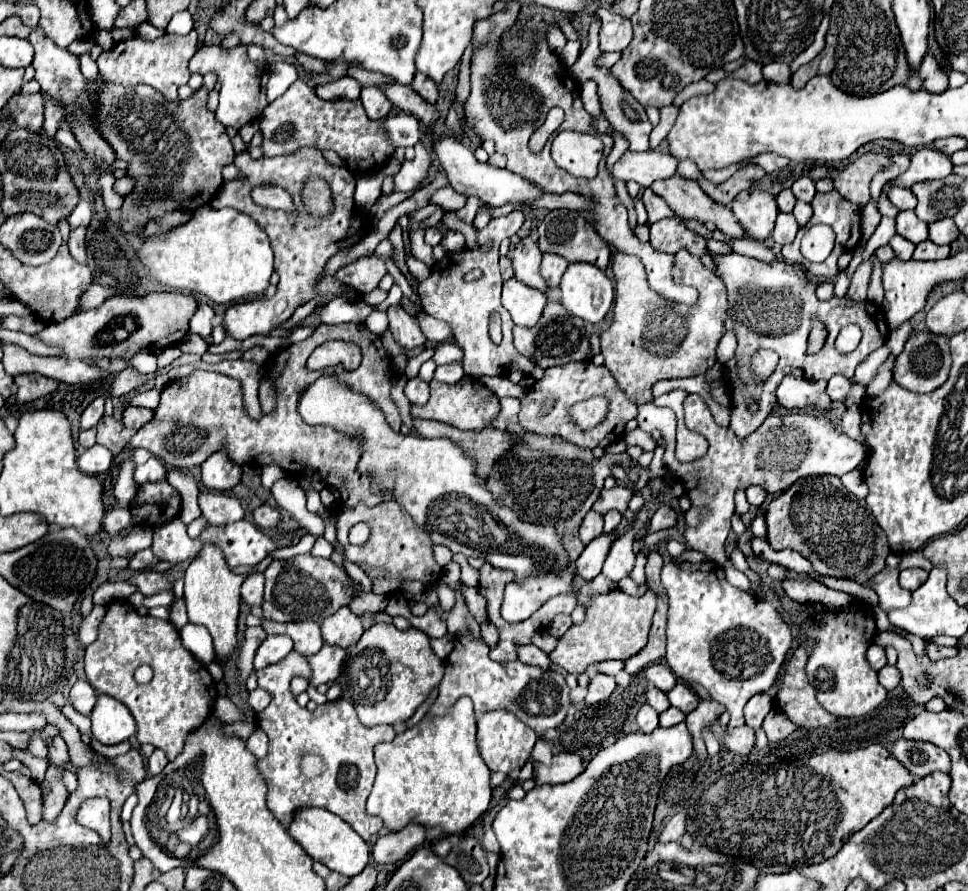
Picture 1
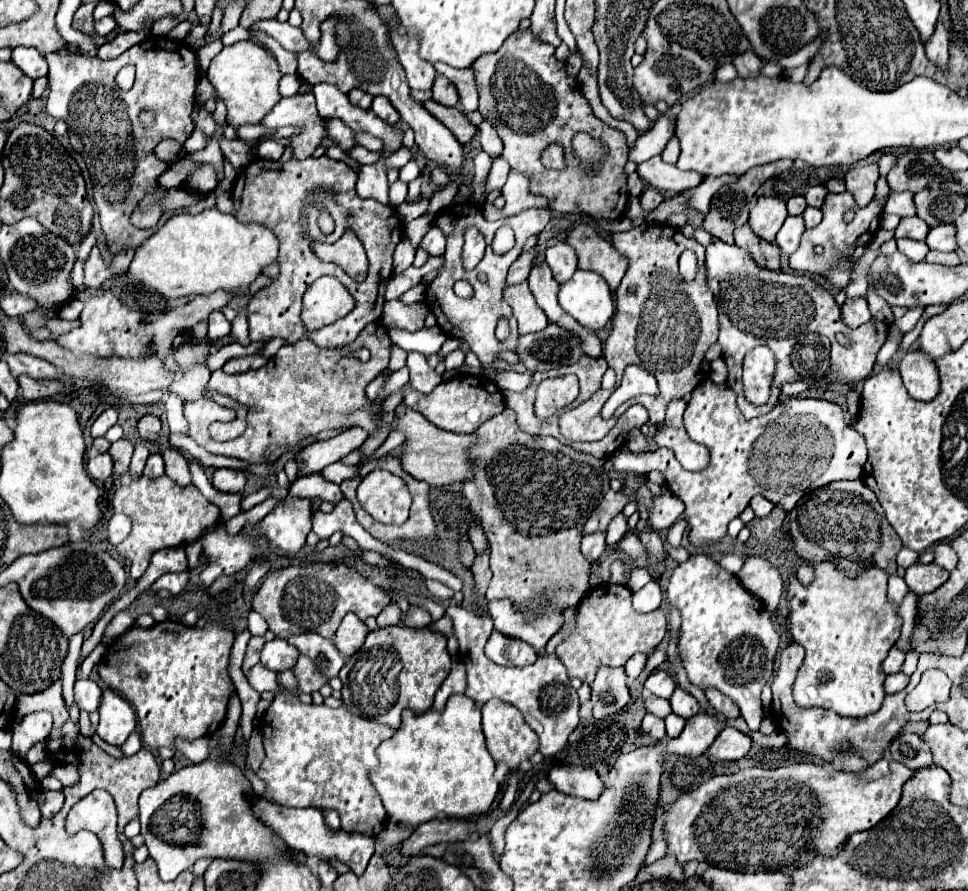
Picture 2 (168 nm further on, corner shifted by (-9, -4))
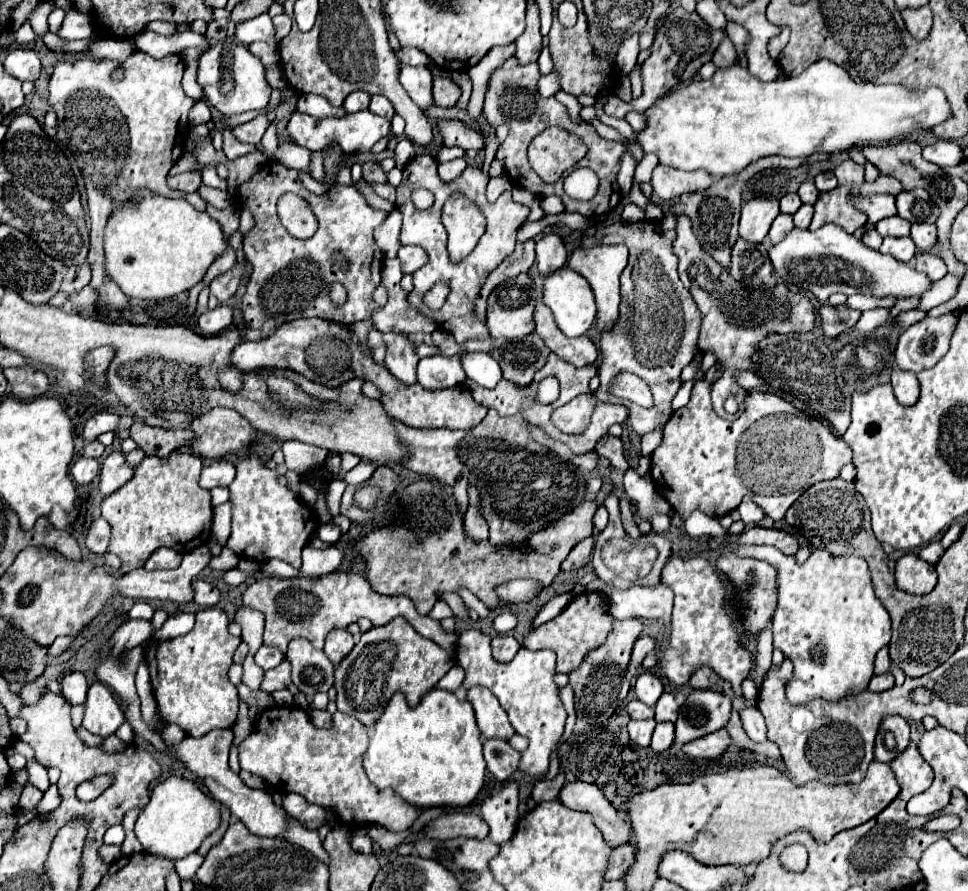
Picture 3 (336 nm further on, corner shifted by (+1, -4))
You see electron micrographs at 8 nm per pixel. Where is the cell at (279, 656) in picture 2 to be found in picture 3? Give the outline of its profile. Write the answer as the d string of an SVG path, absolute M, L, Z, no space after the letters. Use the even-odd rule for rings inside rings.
M262 646L262 648L256 652L254 660L256 660L256 664L258 664L262 670L272 670L272 668L276 668L276 666L284 660L284 656L282 656L282 652L280 652L278 648Z

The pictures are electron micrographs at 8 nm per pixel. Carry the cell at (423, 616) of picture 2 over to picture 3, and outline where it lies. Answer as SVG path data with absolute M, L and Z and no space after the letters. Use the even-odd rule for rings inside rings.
M332 572L320 578L260 578L248 586L248 590L242 596L242 602L244 606L264 612L264 644L276 646L278 650L282 650L282 654L286 654L288 642L292 638L306 638L308 642L312 642L316 650L322 650L328 632L336 628L346 628L348 624L358 622L360 618L368 618L372 626L382 626L394 620L396 616L404 616L416 628L416 632L420 632L424 638L434 640L444 650L454 650L458 638L456 632L448 634L438 620L418 614L410 598L380 596L370 588L364 576L354 572Z

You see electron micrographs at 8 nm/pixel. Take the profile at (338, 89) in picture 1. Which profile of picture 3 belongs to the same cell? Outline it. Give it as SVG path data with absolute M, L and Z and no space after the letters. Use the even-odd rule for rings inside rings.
M352 92L344 100L344 110L354 114L354 112L360 112L360 110L368 108L368 104L370 104L370 94L366 94L366 92Z

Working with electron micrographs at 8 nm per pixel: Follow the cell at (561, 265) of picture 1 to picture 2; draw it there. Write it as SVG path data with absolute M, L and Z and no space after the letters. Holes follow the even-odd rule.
M558 242L546 250L546 262L552 270L552 276L560 284L572 278L572 274L576 272L576 252L564 242Z

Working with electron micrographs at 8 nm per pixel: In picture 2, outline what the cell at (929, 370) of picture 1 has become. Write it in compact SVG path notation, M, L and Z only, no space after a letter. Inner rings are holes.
M922 350L906 352L904 358L900 360L898 372L904 380L908 394L914 400L930 402L938 396L940 378L938 378L936 362L932 358L926 358L926 354L922 354Z

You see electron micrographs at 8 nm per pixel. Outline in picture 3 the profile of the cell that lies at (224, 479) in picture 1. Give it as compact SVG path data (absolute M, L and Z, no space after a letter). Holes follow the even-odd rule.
M214 460L210 466L206 466L200 474L200 486L206 490L212 490L216 486L228 486L234 480L234 464L228 460Z

